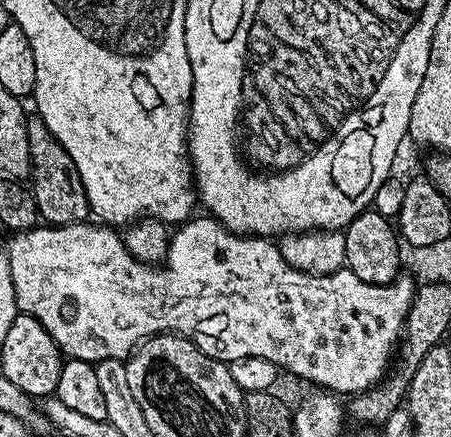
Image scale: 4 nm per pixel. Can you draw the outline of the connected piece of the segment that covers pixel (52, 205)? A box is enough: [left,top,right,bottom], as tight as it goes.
[26,115,91,227]

